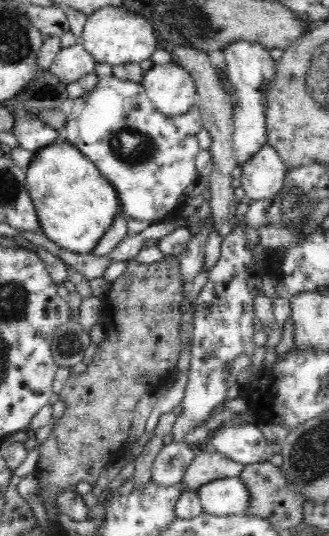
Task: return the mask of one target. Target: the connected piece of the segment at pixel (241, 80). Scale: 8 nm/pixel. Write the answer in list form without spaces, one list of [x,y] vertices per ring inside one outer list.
[[[233,41],[223,49],[228,80],[232,84],[234,98],[232,99],[232,118],[234,121],[233,146],[235,158],[239,165],[244,164],[261,147],[267,145],[267,126],[265,126],[265,103],[269,94],[265,94],[264,84],[275,75],[275,60],[269,52],[258,43],[250,41]]]

